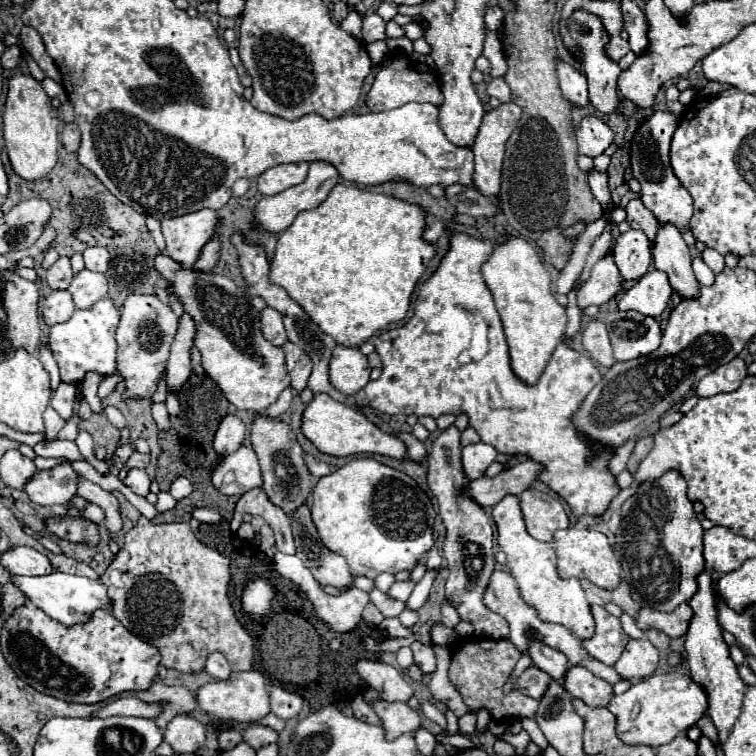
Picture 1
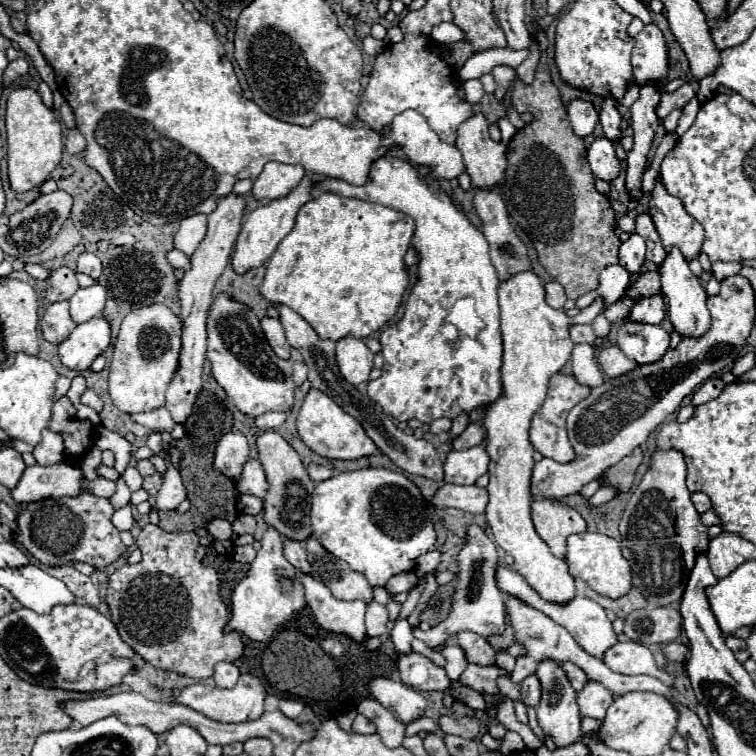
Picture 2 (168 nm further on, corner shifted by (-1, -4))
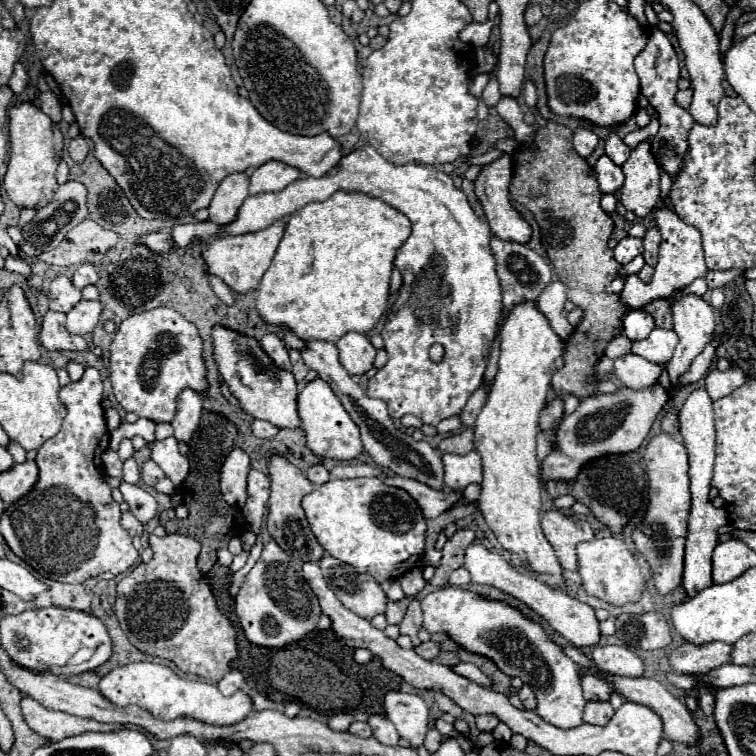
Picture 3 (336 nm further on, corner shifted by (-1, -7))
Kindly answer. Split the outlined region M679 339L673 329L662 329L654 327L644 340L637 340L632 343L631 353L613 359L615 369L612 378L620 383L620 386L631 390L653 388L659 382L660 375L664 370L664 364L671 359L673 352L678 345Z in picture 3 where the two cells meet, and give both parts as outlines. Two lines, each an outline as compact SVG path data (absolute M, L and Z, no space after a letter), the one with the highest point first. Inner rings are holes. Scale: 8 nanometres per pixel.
M654 327L644 340L632 343L631 353L642 356L648 362L664 365L672 359L678 342L678 335L673 329Z
M628 353L621 358L613 359L615 369L612 378L620 383L620 386L631 390L653 388L659 382L664 370L663 364L655 364L638 356Z

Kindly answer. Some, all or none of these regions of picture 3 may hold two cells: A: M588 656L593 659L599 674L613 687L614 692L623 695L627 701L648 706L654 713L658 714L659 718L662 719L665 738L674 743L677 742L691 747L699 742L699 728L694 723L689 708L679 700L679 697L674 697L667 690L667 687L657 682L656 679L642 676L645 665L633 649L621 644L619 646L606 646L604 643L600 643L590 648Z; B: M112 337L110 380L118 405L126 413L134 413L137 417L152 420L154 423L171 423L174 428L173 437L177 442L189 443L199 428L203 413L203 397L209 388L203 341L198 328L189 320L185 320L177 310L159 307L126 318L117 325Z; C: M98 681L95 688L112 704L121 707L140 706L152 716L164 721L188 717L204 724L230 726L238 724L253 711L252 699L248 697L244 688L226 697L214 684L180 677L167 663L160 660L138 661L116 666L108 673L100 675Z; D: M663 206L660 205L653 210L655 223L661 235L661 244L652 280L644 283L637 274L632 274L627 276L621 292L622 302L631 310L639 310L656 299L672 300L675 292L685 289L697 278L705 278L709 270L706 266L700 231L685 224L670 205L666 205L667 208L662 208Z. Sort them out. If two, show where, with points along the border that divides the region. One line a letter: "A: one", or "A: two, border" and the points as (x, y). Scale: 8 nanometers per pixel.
A: two, border (602, 675), (622, 676), (641, 676)
B: two, border (203, 396), (191, 388), (185, 388), (177, 396), (176, 411), (171, 422)
C: one
D: one

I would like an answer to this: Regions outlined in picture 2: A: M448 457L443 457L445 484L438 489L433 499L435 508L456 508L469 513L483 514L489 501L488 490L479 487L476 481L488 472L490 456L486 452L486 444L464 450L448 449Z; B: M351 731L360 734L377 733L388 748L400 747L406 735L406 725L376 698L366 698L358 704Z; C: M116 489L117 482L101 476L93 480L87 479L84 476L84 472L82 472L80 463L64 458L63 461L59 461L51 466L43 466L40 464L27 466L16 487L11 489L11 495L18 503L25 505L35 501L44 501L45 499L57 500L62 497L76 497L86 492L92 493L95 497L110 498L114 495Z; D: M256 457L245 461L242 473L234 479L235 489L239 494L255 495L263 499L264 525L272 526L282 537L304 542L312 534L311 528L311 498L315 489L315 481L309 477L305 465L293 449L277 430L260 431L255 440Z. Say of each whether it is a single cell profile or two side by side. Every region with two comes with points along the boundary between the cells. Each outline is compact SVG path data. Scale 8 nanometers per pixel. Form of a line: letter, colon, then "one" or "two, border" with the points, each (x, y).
A: two, border (445, 483), (460, 484), (475, 484)
B: two, border (357, 714), (363, 714), (375, 727), (376, 732)
C: one
D: two, border (256, 457), (263, 469), (268, 486), (263, 498)

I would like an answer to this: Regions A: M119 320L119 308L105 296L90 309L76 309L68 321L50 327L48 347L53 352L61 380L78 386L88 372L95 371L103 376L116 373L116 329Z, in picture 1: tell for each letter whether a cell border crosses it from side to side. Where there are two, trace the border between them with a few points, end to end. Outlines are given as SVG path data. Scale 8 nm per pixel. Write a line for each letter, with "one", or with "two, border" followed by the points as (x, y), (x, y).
A: one

